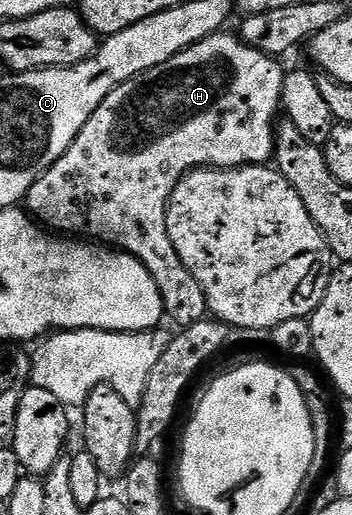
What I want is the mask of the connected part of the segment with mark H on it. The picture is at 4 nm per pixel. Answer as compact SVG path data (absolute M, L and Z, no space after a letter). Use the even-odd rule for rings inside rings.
M228 33L212 34L206 40L178 52L178 56L166 60L166 64L162 64L158 68L150 68L145 74L134 76L130 80L126 80L126 84L114 88L114 92L110 92L110 96L106 96L106 100L102 100L102 104L98 104L94 116L90 116L90 120L86 120L86 124L82 128L82 132L78 132L74 144L70 144L68 151L36 181L34 188L30 188L26 199L27 213L37 223L47 227L49 231L59 232L64 236L79 236L84 240L95 240L109 248L122 250L139 260L150 272L150 276L154 276L154 284L158 284L158 292L162 292L165 315L169 319L173 318L178 324L177 327L180 328L205 321L209 308L198 280L194 280L194 276L190 276L186 264L182 264L178 252L174 252L174 244L170 244L170 232L166 232L166 208L174 188L189 170L201 168L235 170L237 166L259 166L267 163L273 157L276 149L276 125L278 115L282 110L280 97L286 73L285 67L280 67L276 63L279 61L273 55L258 52L258 48L250 48L250 44L246 44L235 33Z

